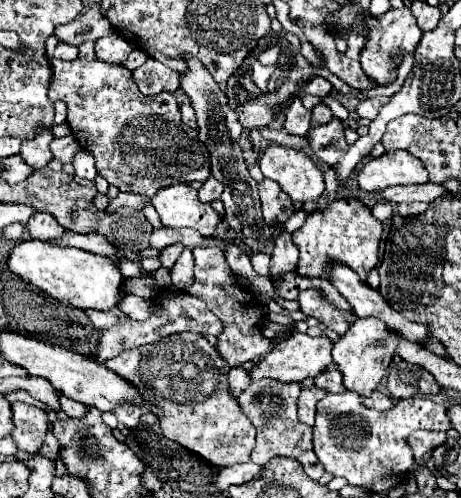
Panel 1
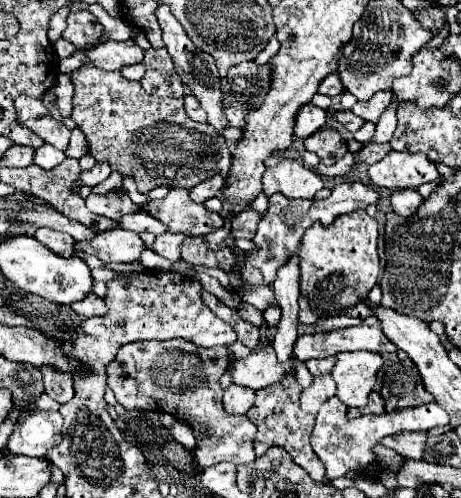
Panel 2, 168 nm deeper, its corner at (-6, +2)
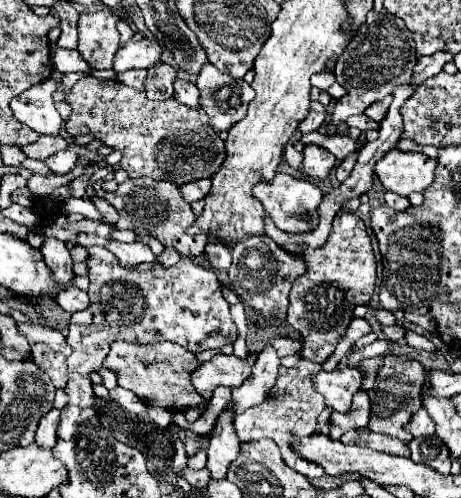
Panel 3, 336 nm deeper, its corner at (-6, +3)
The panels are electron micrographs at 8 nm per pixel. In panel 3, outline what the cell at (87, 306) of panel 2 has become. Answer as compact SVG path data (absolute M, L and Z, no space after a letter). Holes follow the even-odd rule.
M70 286L70 288L66 288L66 292L60 292L58 296L56 296L56 302L66 310L66 312L78 312L78 310L82 310L82 308L86 308L88 304L90 304L90 300L88 300L88 294L86 292L82 292L80 288L76 288L76 286Z

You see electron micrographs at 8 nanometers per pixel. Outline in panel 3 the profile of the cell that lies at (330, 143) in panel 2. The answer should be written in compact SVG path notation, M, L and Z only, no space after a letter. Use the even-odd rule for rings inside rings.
M316 144L306 146L302 154L304 154L304 160L302 160L300 172L310 178L318 178L318 180L326 178L336 164L336 158L328 150L324 150L322 146L316 146Z

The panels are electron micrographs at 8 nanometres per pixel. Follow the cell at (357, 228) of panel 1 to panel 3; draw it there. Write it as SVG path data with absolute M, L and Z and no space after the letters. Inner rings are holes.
M340 212L332 222L328 242L322 248L312 250L312 254L304 254L304 262L308 270L290 290L286 320L304 342L302 356L310 362L322 364L344 336L354 318L354 308L368 304L374 294L376 260L364 222L354 218L350 212Z

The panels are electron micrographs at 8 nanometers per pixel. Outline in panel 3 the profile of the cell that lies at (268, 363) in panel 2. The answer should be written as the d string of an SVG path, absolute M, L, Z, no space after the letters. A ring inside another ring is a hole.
M216 354L210 362L200 364L192 374L190 380L194 384L194 388L198 390L198 394L206 400L212 398L212 392L218 386L228 386L228 388L236 388L238 384L242 384L242 380L246 380L246 376L250 376L250 370L254 366L256 356L248 356L244 360L232 356L222 356Z

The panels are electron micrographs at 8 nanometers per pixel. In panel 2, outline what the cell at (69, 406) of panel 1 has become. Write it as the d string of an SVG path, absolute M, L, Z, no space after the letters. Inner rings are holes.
M40 369L44 375L44 391L58 403L66 403L74 397L74 385L72 385L72 377L58 373L56 369Z

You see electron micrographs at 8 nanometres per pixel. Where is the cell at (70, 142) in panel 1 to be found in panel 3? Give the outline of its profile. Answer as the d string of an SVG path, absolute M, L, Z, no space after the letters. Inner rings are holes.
M50 78L44 84L43 81L39 82L26 92L14 96L10 100L14 118L38 134L60 134L62 118L58 112L54 112L53 93L56 88L57 83Z

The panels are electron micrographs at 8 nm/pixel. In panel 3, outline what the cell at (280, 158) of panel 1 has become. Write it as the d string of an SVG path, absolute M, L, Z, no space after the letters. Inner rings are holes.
M276 174L270 184L266 184L266 182L256 184L254 186L254 196L264 204L264 210L272 218L276 228L280 228L284 232L304 234L304 232L312 232L316 228L316 224L318 224L316 220L294 220L296 214L314 214L318 204L322 202L320 188L314 186L308 180L298 180L298 178L292 178L288 174Z

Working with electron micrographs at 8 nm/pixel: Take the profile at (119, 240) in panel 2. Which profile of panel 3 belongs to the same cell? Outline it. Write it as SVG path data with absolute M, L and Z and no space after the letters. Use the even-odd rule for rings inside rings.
M112 240L106 246L122 264L122 268L134 268L138 264L146 264L146 262L156 262L154 252L142 244L142 242L132 242L132 244L124 244L124 242L116 242Z

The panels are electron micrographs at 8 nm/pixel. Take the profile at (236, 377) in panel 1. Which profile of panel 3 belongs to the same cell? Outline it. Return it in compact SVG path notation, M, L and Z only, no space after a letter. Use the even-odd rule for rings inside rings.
M226 412L220 416L218 426L212 430L210 446L208 446L208 464L212 480L224 480L226 470L230 462L240 452L240 440L236 436L234 424L232 424L232 412Z

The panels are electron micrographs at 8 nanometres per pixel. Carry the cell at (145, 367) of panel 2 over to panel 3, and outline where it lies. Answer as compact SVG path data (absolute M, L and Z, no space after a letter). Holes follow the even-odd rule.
M114 342L104 360L104 366L112 370L118 378L118 386L134 392L146 406L160 406L166 410L186 410L190 406L206 404L202 396L198 396L196 388L190 382L190 372L198 366L198 360L186 348L172 342L156 342L156 344L128 344Z

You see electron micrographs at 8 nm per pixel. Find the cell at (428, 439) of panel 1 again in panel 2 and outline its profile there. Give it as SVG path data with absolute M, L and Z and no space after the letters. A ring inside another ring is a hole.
M404 431L400 435L384 437L382 445L394 449L398 455L402 455L406 459L422 459L426 439L428 439L426 431Z

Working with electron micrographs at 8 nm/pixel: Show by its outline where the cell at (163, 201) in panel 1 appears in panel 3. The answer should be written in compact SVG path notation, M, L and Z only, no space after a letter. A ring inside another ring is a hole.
M128 178L126 182L122 182L118 186L118 190L112 194L106 194L102 190L102 198L106 198L112 206L116 206L120 218L114 224L116 230L132 230L136 234L148 234L154 236L156 240L160 240L166 248L172 246L174 250L178 250L182 256L188 258L198 258L204 252L204 246L208 244L206 234L196 234L196 236L188 236L186 228L190 228L196 220L194 212L190 210L190 204L180 196L180 190L176 184L170 184L166 180L158 182L158 180L150 180L150 178L138 178L132 180Z

